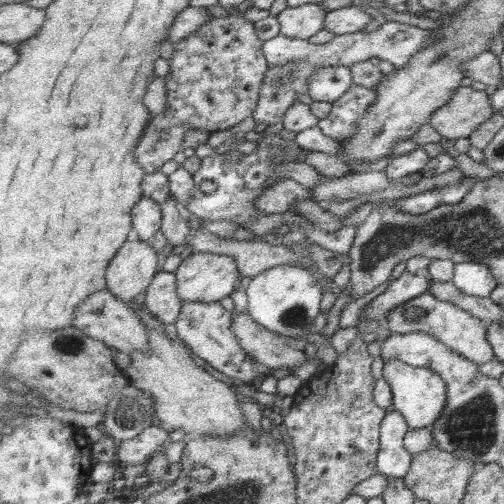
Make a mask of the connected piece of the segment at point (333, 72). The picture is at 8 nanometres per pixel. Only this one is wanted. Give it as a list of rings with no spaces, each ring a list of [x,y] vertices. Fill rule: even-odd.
[[[346,66],[321,67],[312,74],[309,92],[313,101],[335,103],[354,85],[352,70]]]

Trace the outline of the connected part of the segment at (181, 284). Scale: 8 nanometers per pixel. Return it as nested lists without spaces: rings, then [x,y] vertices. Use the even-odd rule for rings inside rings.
[[[187,253],[185,260],[174,273],[177,277],[178,295],[187,302],[219,303],[235,292],[239,270],[233,256],[220,253]]]

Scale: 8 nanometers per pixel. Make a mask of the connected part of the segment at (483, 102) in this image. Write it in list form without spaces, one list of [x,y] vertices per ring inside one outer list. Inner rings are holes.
[[[467,86],[459,88],[452,101],[433,114],[429,124],[445,139],[455,141],[470,138],[497,113],[490,94]]]

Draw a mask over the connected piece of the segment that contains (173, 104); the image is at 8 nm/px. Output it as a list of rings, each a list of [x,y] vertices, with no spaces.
[[[233,12],[226,17],[212,17],[195,34],[174,43],[169,73],[165,76],[168,88],[167,113],[152,115],[147,129],[136,149],[136,158],[146,174],[161,172],[163,164],[173,160],[181,150],[188,130],[202,130],[210,135],[233,128],[245,118],[253,117],[260,102],[261,87],[270,66],[264,53],[264,39],[257,34],[254,22],[248,22],[243,14]]]

